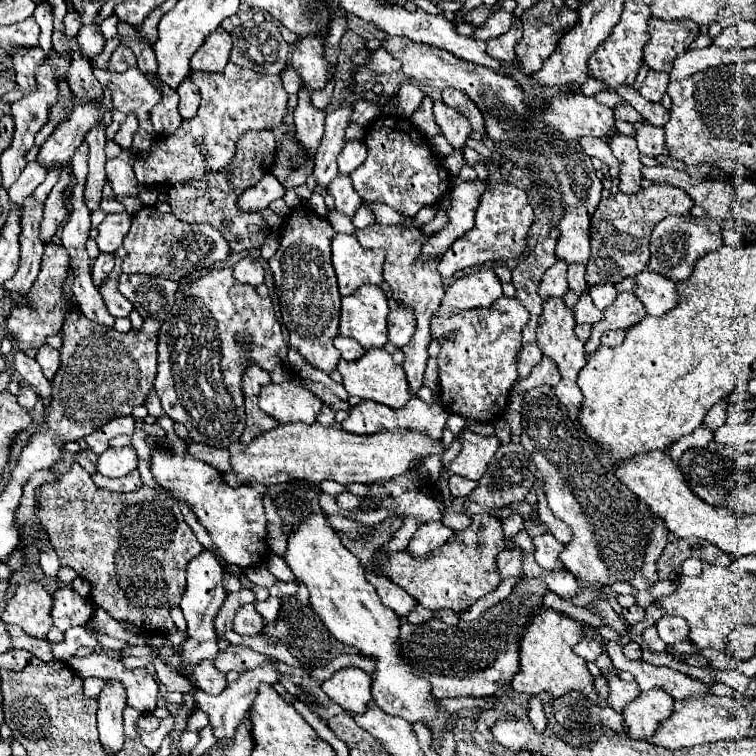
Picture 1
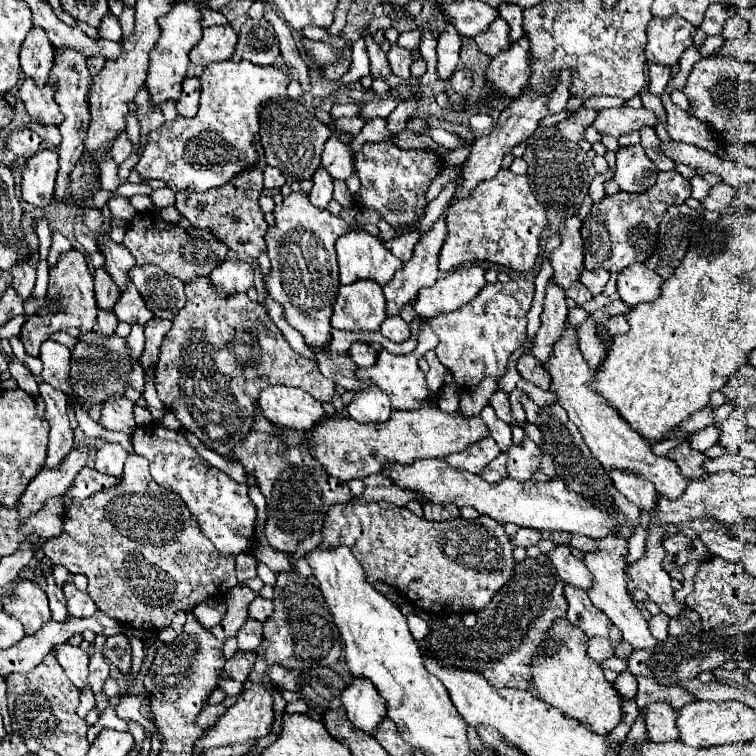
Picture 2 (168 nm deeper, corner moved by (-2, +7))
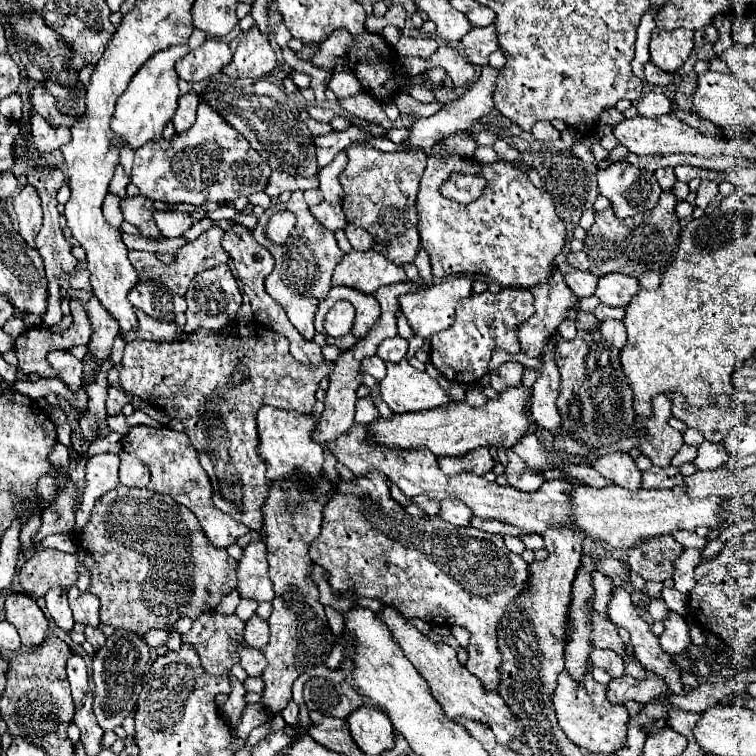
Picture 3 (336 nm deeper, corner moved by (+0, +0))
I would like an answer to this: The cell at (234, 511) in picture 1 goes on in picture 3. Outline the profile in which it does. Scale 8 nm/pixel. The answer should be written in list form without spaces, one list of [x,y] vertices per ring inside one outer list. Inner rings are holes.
[[[138,424],[138,426],[132,426],[130,432],[122,438],[122,446],[128,454],[136,456],[138,460],[142,460],[148,466],[150,476],[152,476],[148,482],[148,490],[160,492],[160,494],[170,494],[178,504],[192,510],[212,546],[224,550],[224,548],[236,544],[236,540],[248,532],[246,526],[242,526],[232,516],[224,514],[222,510],[218,510],[214,506],[210,478],[206,476],[204,468],[200,466],[198,454],[184,432],[174,432],[170,428],[158,430],[158,428]]]

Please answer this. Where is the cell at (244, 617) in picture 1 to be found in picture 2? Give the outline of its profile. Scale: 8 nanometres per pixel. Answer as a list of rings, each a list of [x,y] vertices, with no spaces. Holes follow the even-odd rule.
[[[248,619],[246,625],[238,631],[236,639],[238,639],[240,651],[258,653],[258,647],[260,647],[260,641],[262,641],[262,623],[254,621],[254,619]]]

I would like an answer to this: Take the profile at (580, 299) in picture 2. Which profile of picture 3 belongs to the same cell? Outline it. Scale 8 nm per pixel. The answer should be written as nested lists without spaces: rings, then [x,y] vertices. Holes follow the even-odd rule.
[[[576,308],[576,312],[578,312],[578,318],[576,318],[576,328],[578,330],[592,330],[594,326],[598,326],[598,320],[594,318],[592,312],[582,312],[578,308]]]

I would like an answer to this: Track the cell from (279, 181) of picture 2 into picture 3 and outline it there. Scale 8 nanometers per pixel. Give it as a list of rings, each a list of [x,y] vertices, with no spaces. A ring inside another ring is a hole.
[[[272,172],[268,184],[264,186],[264,192],[270,198],[278,198],[282,192],[290,190],[308,190],[308,188],[320,188],[320,180],[318,176],[312,178],[302,178],[302,176],[288,176],[284,172]]]

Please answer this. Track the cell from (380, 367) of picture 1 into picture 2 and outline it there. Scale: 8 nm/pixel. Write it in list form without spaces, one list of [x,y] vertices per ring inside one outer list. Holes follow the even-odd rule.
[[[382,349],[376,365],[360,367],[358,377],[372,379],[390,397],[394,409],[416,409],[430,401],[426,377],[414,353],[392,355]]]

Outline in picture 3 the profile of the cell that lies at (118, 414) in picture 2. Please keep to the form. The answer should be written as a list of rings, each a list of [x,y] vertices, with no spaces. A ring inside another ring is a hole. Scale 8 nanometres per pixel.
[[[110,386],[110,390],[108,390],[108,400],[106,400],[106,412],[108,412],[108,416],[118,416],[118,414],[122,414],[122,408],[128,404],[128,398],[120,392],[120,390],[116,390],[116,388],[112,388]]]

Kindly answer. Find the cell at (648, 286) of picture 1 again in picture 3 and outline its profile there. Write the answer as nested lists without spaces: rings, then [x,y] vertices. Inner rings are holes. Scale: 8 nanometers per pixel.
[[[606,274],[598,280],[596,296],[606,304],[606,306],[622,306],[626,308],[630,300],[642,290],[638,284],[638,278],[626,276],[626,274]]]

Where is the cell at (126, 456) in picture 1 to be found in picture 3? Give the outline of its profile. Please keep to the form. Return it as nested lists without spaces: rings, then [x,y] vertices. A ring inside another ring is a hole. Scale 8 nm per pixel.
[[[98,454],[98,456],[88,458],[86,488],[82,494],[84,502],[80,504],[80,508],[76,512],[76,528],[82,528],[82,524],[90,518],[96,498],[114,490],[120,484],[118,466],[120,466],[120,460],[116,454]]]

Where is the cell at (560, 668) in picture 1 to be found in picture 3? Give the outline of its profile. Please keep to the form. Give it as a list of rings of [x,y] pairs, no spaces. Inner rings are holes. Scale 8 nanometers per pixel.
[[[566,670],[558,674],[558,686],[552,696],[556,718],[566,736],[582,748],[582,752],[602,752],[612,754],[614,750],[622,748],[626,744],[626,724],[628,724],[628,712],[622,704],[612,704],[606,696],[606,686],[598,684],[592,678],[592,672],[584,672],[584,680],[576,682]]]

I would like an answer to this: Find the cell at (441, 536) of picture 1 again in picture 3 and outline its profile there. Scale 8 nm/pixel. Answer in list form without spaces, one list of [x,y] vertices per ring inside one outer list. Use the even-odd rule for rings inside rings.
[[[444,500],[440,504],[438,518],[442,518],[448,524],[454,524],[454,526],[468,526],[472,512],[466,508],[466,504],[462,504],[458,500]]]

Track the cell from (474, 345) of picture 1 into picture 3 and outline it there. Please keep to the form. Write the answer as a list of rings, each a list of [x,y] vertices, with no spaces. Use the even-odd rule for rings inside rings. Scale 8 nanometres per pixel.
[[[504,288],[498,294],[492,294],[490,290],[482,294],[472,294],[458,302],[456,324],[432,336],[430,362],[450,382],[462,386],[478,382],[488,372],[488,362],[496,348],[502,348],[508,354],[522,352],[518,340],[518,326],[524,324],[532,314],[534,298],[526,288]]]

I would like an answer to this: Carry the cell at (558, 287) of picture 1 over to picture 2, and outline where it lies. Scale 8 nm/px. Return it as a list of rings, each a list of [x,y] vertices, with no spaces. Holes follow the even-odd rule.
[[[550,283],[548,289],[546,289],[542,325],[540,325],[538,333],[536,333],[534,347],[532,347],[532,355],[534,355],[534,359],[540,361],[542,369],[546,369],[548,359],[550,359],[552,349],[554,349],[554,343],[556,343],[556,339],[562,337],[562,333],[566,329],[568,307],[566,307],[564,299],[566,299],[564,289]]]

